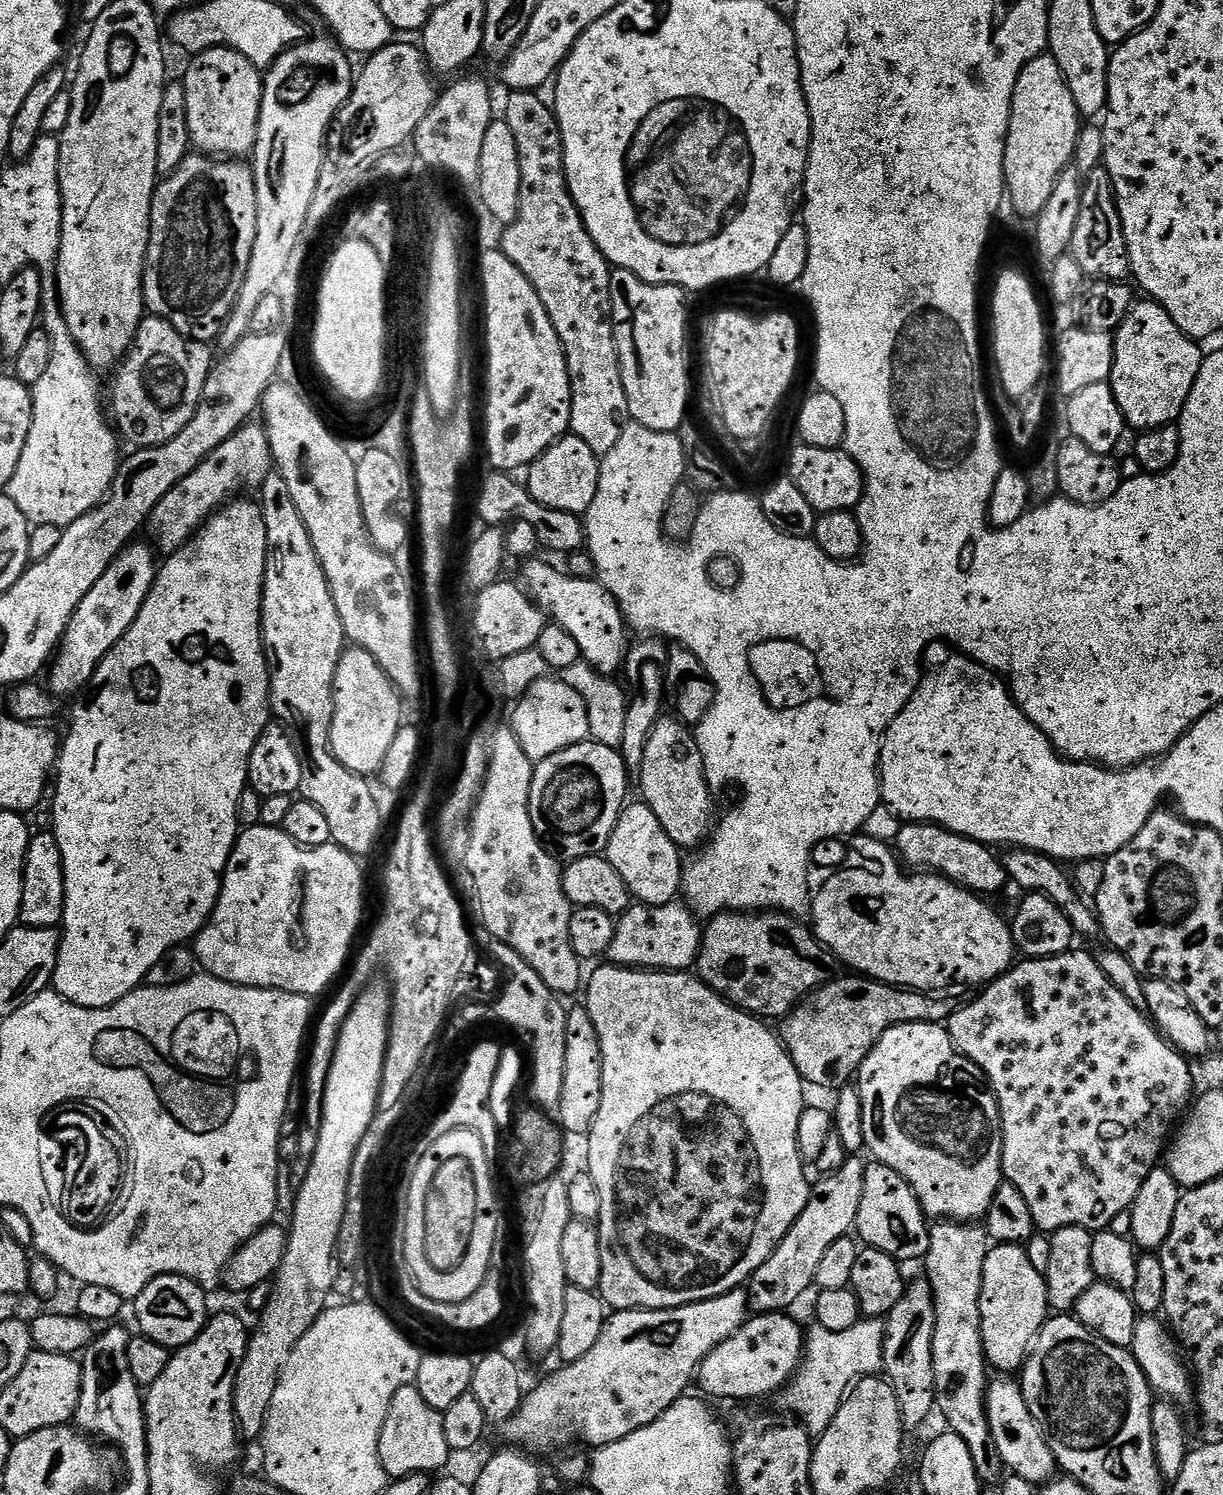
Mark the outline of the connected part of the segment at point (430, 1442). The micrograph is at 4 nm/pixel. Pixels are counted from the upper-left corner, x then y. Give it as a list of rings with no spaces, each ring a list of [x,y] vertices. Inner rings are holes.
[[[415,1383],[398,1390],[392,1400],[384,1429],[380,1435],[380,1461],[389,1477],[409,1476],[412,1472],[431,1473],[440,1468],[450,1457],[450,1449],[444,1440],[444,1418],[436,1408],[431,1408],[416,1389]],[[416,1436],[420,1441],[416,1441]]]

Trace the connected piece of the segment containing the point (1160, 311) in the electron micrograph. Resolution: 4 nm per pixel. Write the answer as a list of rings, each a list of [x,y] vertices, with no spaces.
[[[1155,302],[1137,303],[1114,333],[1114,362],[1110,383],[1125,421],[1136,430],[1163,428],[1165,424],[1179,421],[1186,412],[1186,398],[1194,386],[1206,355],[1193,337],[1187,336],[1170,318],[1163,305]]]

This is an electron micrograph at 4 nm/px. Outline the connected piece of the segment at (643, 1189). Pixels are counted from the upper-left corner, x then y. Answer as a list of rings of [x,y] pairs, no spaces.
[[[611,962],[605,963],[605,968],[600,968],[592,977],[587,977],[586,992],[588,988],[588,1001],[586,1007],[594,1026],[598,1030],[600,1038],[600,1059],[604,1061],[604,1073],[602,1074],[602,1102],[592,1122],[592,1127],[587,1133],[588,1139],[588,1165],[587,1171],[591,1173],[596,1190],[601,1195],[601,1212],[598,1219],[600,1229],[600,1245],[602,1246],[602,1278],[598,1289],[605,1305],[612,1310],[627,1310],[629,1308],[677,1308],[687,1304],[697,1304],[710,1298],[718,1298],[727,1292],[735,1292],[741,1286],[747,1285],[752,1279],[752,1275],[758,1271],[761,1266],[772,1256],[772,1251],[782,1242],[782,1238],[794,1226],[798,1214],[806,1206],[810,1195],[810,1180],[804,1177],[805,1161],[800,1158],[800,1147],[798,1146],[798,1122],[802,1118],[806,1107],[804,1101],[805,1081],[802,1079],[800,1072],[794,1066],[788,1049],[784,1047],[783,1039],[776,1036],[767,1028],[763,1019],[749,1014],[742,1008],[737,1008],[735,1004],[729,1002],[719,992],[715,992],[708,987],[699,975],[689,974],[684,970],[637,970],[627,966],[617,966]]]

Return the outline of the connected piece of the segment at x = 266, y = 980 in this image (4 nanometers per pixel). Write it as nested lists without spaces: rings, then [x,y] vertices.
[[[259,823],[245,827],[236,837],[236,845],[232,848],[227,866],[224,867],[224,881],[220,887],[220,897],[212,917],[194,940],[194,951],[199,967],[209,976],[226,980],[230,984],[241,984],[243,988],[277,988],[279,992],[293,992],[309,998],[316,998],[319,992],[326,991],[328,987],[331,989],[332,979],[336,975],[339,977],[345,971],[353,955],[352,943],[356,940],[356,931],[359,930],[360,919],[364,916],[364,872],[360,869],[360,864],[361,861],[352,853],[332,842],[305,846],[297,844],[280,826]]]

